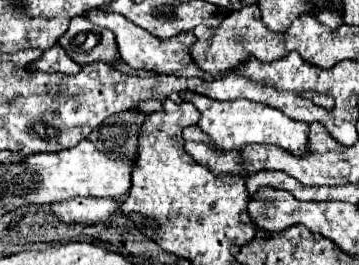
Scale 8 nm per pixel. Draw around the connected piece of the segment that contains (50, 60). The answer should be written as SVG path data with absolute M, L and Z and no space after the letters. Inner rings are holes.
M53 46L43 52L43 56L31 64L31 70L39 72L63 72L63 74L75 74L81 66L75 64L67 54L65 48Z

